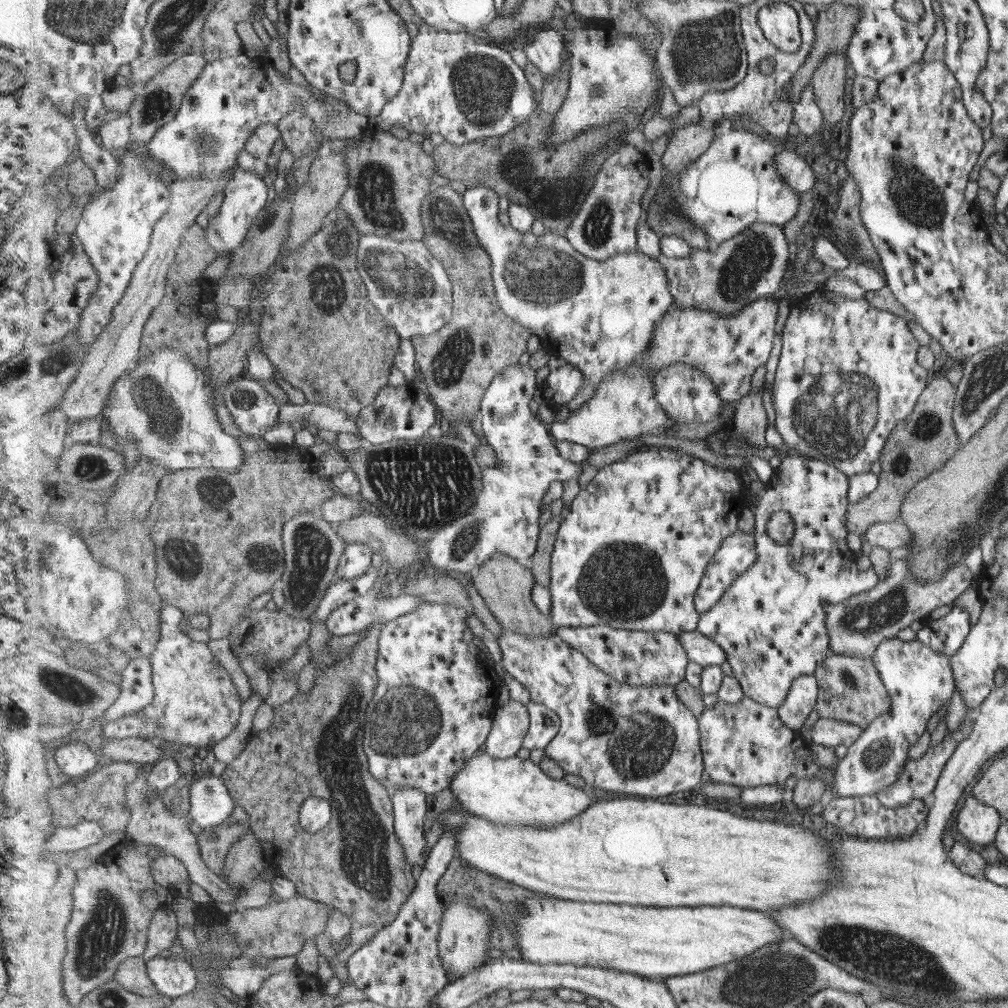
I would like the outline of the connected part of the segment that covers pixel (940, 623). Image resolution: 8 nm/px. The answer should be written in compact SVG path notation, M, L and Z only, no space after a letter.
M954 606L945 616L917 630L915 638L932 652L949 658L961 647L971 626L967 610Z

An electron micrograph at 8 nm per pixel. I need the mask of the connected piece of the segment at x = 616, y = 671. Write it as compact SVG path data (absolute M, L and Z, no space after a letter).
M608 625L559 627L554 633L561 636L574 650L580 651L605 674L631 686L676 686L686 680L688 652L679 635L663 631L617 630Z

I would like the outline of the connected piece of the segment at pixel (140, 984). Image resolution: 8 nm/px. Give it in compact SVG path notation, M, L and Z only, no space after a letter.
M143 956L127 957L115 973L115 980L121 982L131 992L141 995L157 995L155 982L149 978L147 962Z

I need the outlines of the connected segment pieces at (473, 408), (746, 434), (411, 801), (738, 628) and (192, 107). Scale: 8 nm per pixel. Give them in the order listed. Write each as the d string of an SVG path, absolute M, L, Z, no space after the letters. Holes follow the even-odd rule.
M441 187L424 204L423 241L449 271L454 285L454 311L451 320L439 331L428 337L417 335L411 339L416 348L418 370L423 375L422 387L438 406L444 424L453 425L459 420L477 418L493 380L505 366L521 360L533 332L501 310L491 258L477 239L471 216L465 208L464 195Z
M763 389L741 398L733 416L735 433L743 434L743 438L753 442L753 445L759 449L769 446L766 440L769 416L763 406L762 393Z
M413 787L397 788L392 796L397 838L413 871L417 867L424 869L430 856L425 840L428 797L425 792Z
M794 453L783 458L779 471L775 472L773 480L766 485L766 489L761 494L761 499L756 507L754 532L757 540L757 550L760 554L757 562L751 565L745 573L741 574L740 578L737 578L737 581L725 592L722 600L717 602L717 605L713 606L712 610L700 616L697 630L703 632L710 640L717 642L727 652L728 663L732 668L733 675L737 677L737 680L740 680L745 694L753 700L763 703L763 705L778 709L788 697L789 691L793 686L793 681L803 675L816 674L817 667L826 663L826 660L832 655L830 650L831 636L829 636L829 630L826 626L827 608L829 606L842 605L853 596L872 590L878 583L878 579L872 568L868 568L865 571L857 569L857 554L851 551L849 544L847 544L847 534L849 534L849 532L847 532L845 522L847 522L847 517L849 517L849 506L851 505L848 499L849 489L850 479L848 475L835 464L827 462L827 459L809 459L807 456ZM779 510L785 510L785 512L793 514L793 520L795 520L795 526L797 526L795 536L793 536L793 540L791 540L789 544L779 544L777 540L773 540L773 538L767 534L767 522L769 522L771 516L773 516L775 512L779 512Z
M262 44L257 48L249 48L249 53L255 52L255 56L239 55L225 59L208 61L203 73L187 91L177 117L165 124L149 145L144 146L146 156L161 166L167 173L167 178L172 183L194 179L197 181L215 181L231 173L237 165L237 158L241 152L246 151L249 138L264 125L278 125L286 117L289 117L299 106L315 124L315 130L321 130L327 137L333 139L353 139L362 133L367 125L368 118L355 113L345 102L337 101L332 97L320 98L313 93L310 86L303 88L295 82L291 82L285 73L267 58L267 46Z

